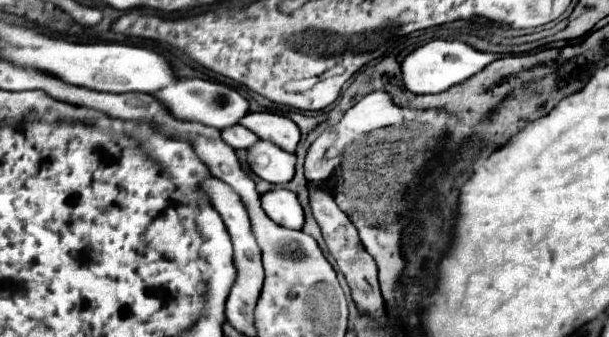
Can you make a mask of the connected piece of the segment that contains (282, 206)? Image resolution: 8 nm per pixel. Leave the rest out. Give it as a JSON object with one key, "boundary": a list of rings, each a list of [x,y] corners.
{"boundary":[[[275,188],[267,194],[263,194],[261,206],[267,212],[267,216],[283,228],[301,230],[305,224],[303,208],[301,208],[297,196],[285,188]]]}

